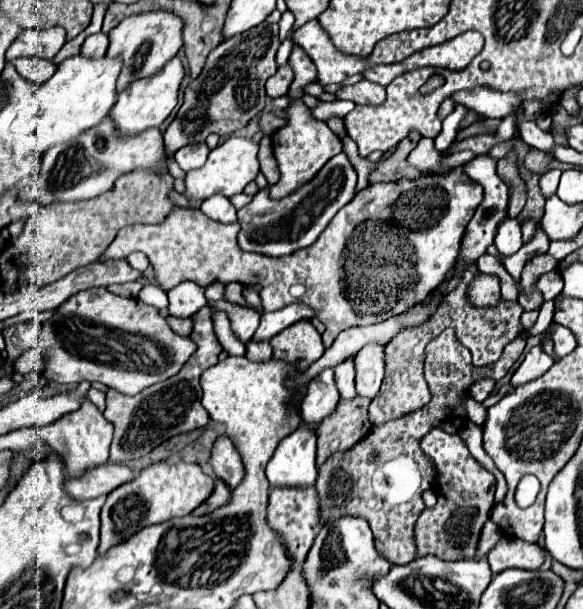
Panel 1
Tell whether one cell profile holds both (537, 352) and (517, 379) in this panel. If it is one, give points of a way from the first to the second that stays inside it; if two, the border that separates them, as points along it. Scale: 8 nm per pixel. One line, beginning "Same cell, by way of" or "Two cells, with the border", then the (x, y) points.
Same cell, by way of (531, 367)

